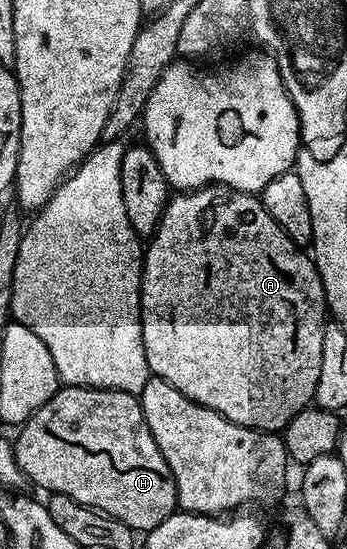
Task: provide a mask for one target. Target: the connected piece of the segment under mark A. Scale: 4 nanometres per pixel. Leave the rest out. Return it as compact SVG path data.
M215 185L177 192L170 197L156 233L144 247L141 263L141 331L152 377L162 378L192 402L211 408L235 424L249 426L252 430L281 432L294 416L313 402L315 384L319 380L319 360L323 360L323 332L326 325L325 293L312 257L302 247L296 246L285 235L283 228L275 224L275 220L271 220L260 197Z

